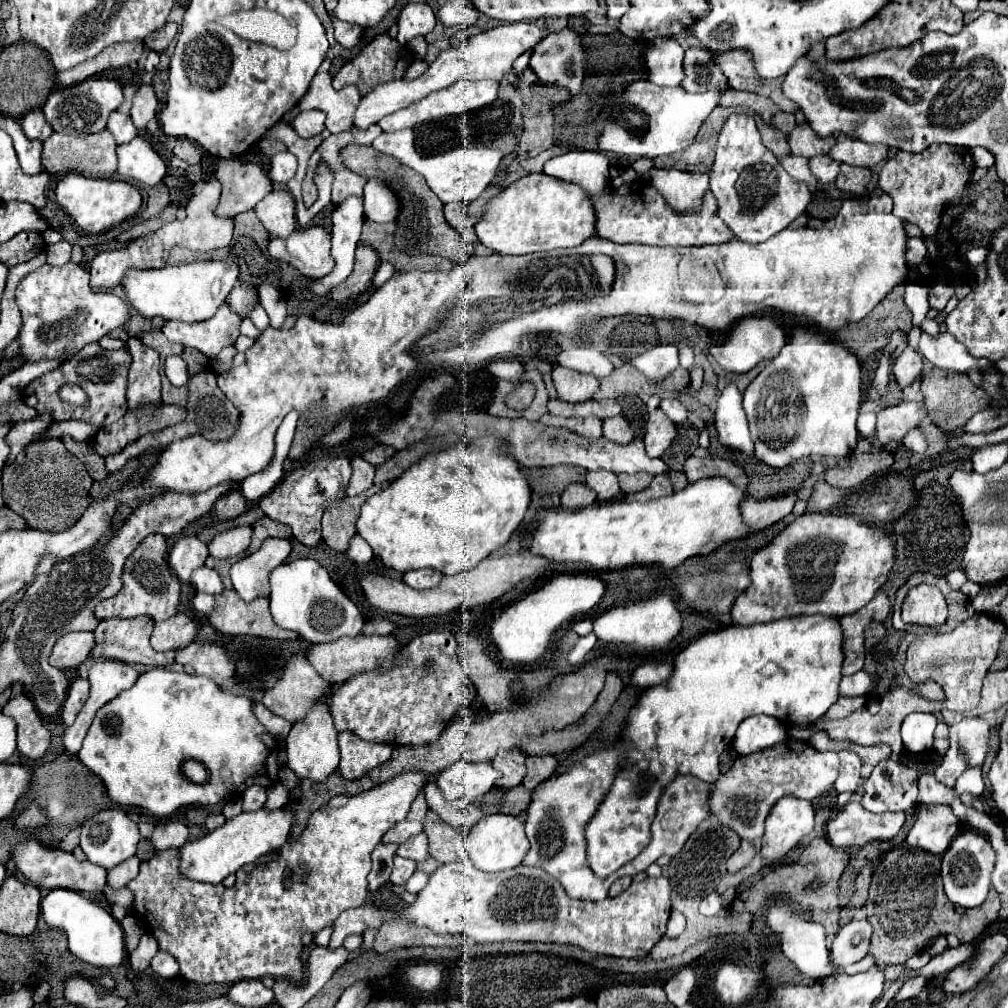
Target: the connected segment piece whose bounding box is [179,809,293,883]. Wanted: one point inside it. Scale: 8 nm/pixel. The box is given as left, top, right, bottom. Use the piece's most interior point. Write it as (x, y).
(242, 840)

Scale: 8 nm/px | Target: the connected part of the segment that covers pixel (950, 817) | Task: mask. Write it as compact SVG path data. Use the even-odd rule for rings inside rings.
M919 805L917 821L907 835L911 847L921 847L929 853L941 855L959 831L959 819L947 805Z

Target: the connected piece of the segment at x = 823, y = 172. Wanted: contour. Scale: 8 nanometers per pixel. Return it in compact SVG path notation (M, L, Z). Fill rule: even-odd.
M829 155L811 157L809 159L809 169L817 177L817 181L823 185L823 183L833 183L835 181L835 177L839 173L839 163L833 161Z

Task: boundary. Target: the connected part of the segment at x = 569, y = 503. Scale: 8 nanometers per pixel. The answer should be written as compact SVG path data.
M583 483L569 485L565 489L565 493L561 495L561 507L567 509L567 511L575 511L575 509L593 505L595 501L597 501L597 493L593 493L593 489L589 489Z

